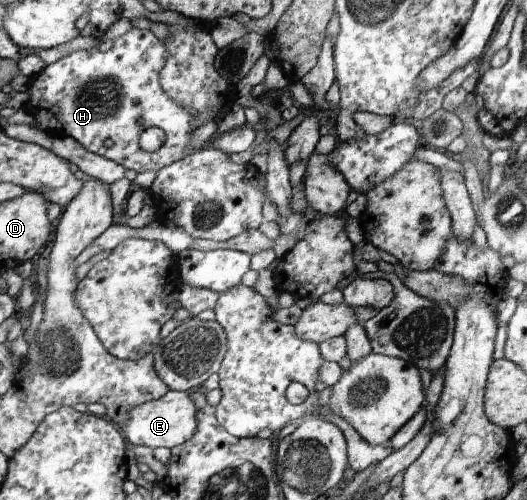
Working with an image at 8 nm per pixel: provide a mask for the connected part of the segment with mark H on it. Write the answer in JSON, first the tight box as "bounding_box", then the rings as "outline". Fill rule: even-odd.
{"bounding_box":[24,28,192,174],"outline":[[[132,28],[122,37],[115,39],[114,45],[106,53],[97,48],[79,50],[60,59],[53,65],[30,78],[28,92],[30,99],[24,106],[35,120],[35,127],[54,136],[72,137],[82,148],[133,169],[138,174],[145,171],[160,171],[176,160],[184,158],[184,149],[192,138],[190,121],[192,117],[184,112],[170,97],[163,92],[159,74],[166,64],[167,50],[163,41],[159,41],[150,30]],[[148,127],[160,127],[166,135],[166,141],[160,149],[146,153],[140,149],[140,133]]]}

